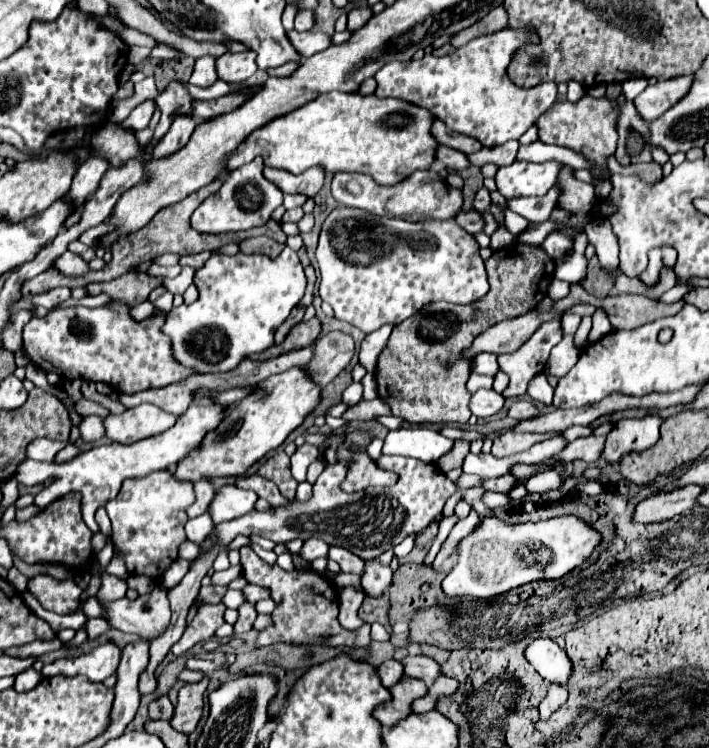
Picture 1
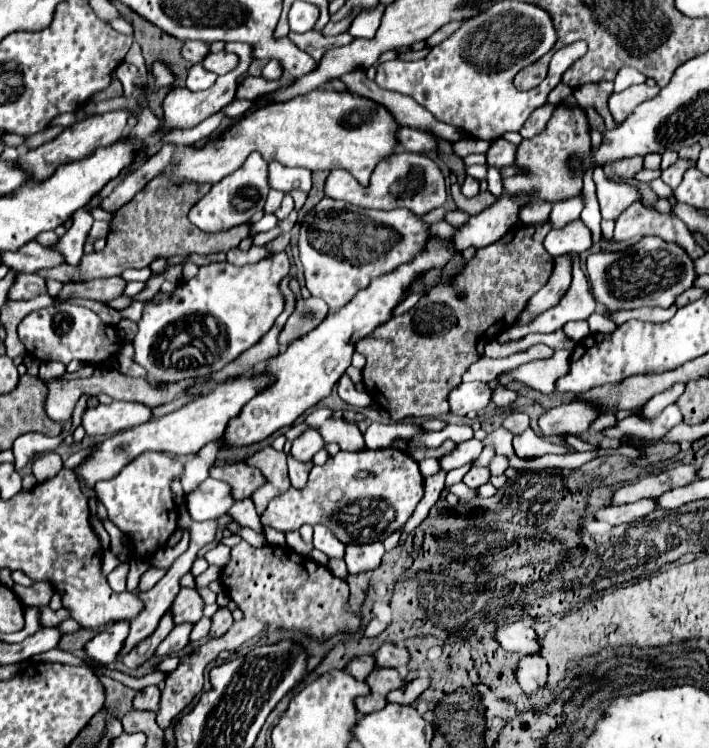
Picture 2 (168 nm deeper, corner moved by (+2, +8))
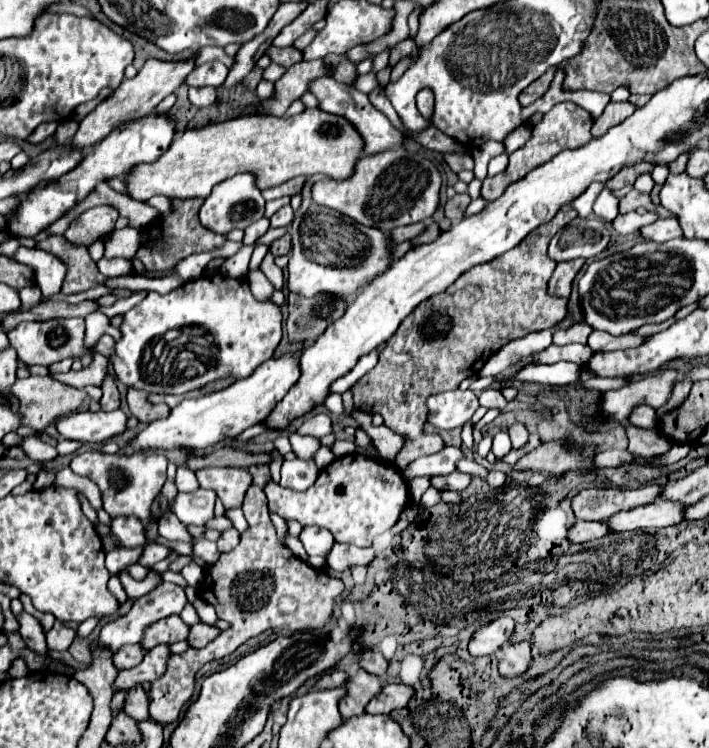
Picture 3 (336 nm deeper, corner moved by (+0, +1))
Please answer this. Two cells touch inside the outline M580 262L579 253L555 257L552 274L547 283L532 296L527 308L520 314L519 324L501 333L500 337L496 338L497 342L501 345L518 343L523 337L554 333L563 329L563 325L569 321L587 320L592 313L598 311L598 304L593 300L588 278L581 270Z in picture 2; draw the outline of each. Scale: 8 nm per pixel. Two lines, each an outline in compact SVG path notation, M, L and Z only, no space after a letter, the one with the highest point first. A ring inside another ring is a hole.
M570 253L569 257L571 257L572 262L574 262L572 269L573 277L570 288L568 288L563 297L560 298L560 302L557 302L557 305L552 306L552 308L535 315L529 322L516 324L513 325L511 329L505 330L504 333L501 333L500 337L496 338L498 343L501 343L501 345L518 343L519 340L523 340L523 337L554 333L558 331L558 329L563 329L563 325L566 325L569 321L587 320L592 313L598 311L599 307L591 295L588 278L585 272L581 270L579 253Z
M569 254L560 255L554 258L554 267L552 274L547 283L540 288L531 301L528 302L527 308L520 314L519 324L529 322L535 315L542 313L544 310L552 308L560 302L560 298L570 288L574 262L572 262Z

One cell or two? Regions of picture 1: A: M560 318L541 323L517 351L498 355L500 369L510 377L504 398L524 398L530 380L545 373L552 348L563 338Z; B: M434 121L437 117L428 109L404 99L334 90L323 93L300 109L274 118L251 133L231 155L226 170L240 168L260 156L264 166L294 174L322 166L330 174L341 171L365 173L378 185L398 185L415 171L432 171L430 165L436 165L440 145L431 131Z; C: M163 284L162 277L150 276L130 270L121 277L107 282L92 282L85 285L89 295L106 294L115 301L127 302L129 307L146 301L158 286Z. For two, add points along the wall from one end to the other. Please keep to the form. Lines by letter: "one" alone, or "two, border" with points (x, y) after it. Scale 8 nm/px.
A: one
B: one
C: one

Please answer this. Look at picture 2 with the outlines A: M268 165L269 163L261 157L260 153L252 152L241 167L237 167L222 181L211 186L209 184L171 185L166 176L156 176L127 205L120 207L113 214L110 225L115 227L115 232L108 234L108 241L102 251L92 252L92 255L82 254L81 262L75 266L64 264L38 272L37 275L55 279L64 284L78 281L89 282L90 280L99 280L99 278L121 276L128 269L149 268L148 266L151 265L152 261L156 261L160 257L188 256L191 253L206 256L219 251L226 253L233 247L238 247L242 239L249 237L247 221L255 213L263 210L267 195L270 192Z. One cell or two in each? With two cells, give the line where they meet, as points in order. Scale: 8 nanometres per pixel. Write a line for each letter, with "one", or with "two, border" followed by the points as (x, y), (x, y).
A: two, border (211, 186), (189, 209), (188, 219), (204, 231), (223, 231), (237, 224), (245, 224)

